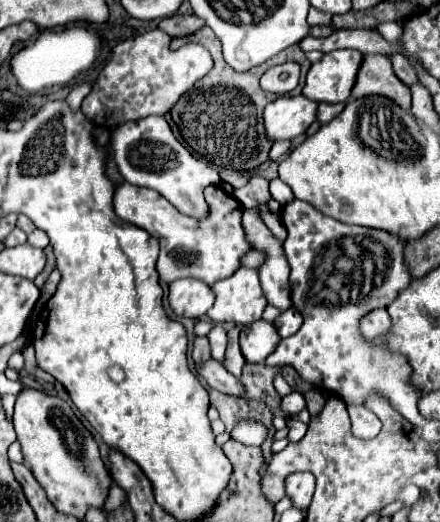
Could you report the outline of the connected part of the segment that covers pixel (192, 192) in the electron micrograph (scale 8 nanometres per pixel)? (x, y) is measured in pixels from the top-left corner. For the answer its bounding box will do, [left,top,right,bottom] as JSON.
[109,115,219,217]

